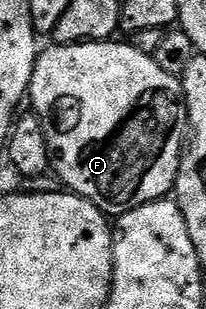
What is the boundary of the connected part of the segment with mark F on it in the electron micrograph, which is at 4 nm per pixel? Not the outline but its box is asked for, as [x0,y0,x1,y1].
[29,40,188,216]

